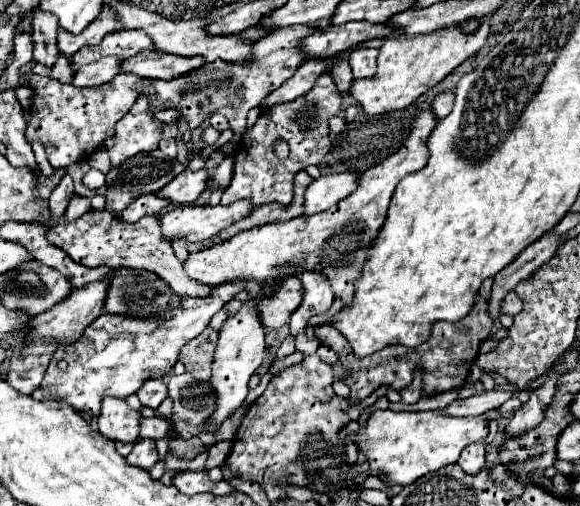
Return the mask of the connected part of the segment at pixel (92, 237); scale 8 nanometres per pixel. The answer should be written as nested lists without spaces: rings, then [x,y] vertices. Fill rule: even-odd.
[[[85,212],[77,220],[67,220],[61,216],[47,232],[47,240],[65,250],[77,264],[97,268],[97,266],[109,266],[109,268],[141,268],[157,274],[159,278],[165,278],[165,282],[171,286],[171,290],[177,296],[197,296],[207,294],[211,286],[205,286],[201,282],[193,282],[191,278],[185,278],[183,264],[173,254],[171,242],[161,232],[161,220],[157,216],[145,216],[135,224],[123,222],[119,216],[109,212]]]

